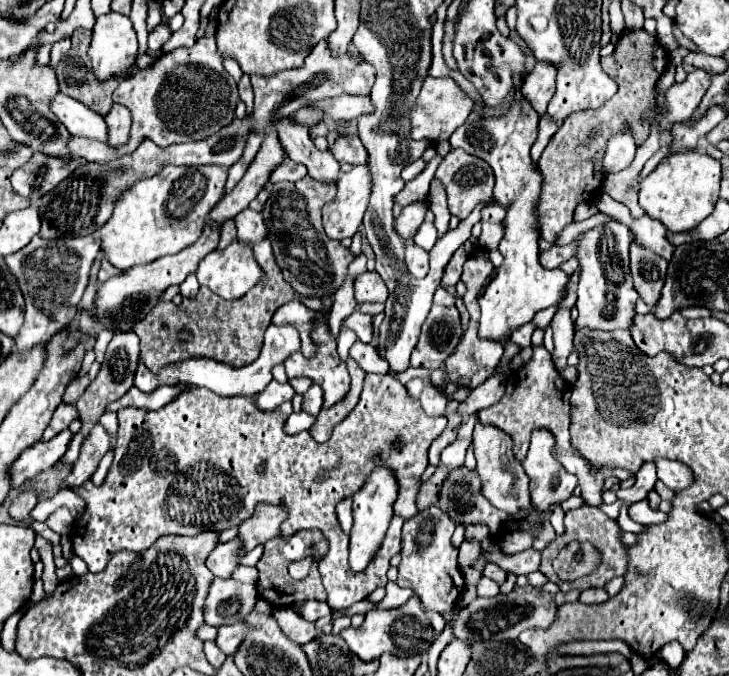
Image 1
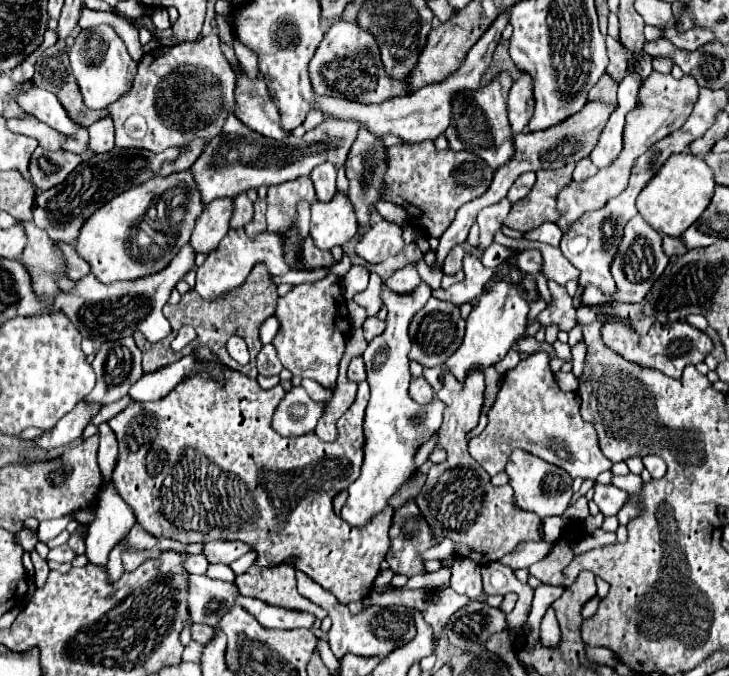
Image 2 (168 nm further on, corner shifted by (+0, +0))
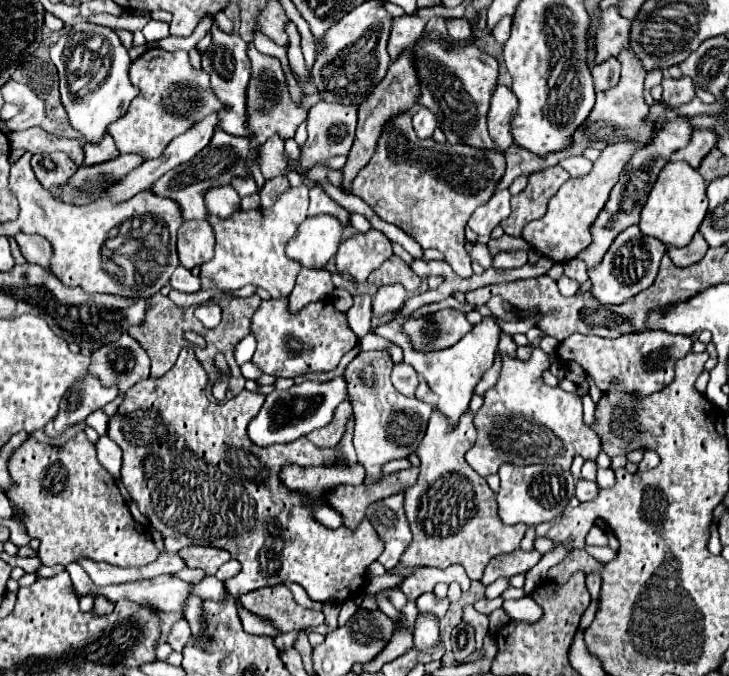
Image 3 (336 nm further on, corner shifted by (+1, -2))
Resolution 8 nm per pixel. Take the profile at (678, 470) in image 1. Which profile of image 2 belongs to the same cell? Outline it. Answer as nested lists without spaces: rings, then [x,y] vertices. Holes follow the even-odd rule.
[[[644,456],[642,460],[644,460],[646,470],[652,474],[652,478],[656,478],[656,480],[664,478],[664,474],[666,474],[666,464],[664,464],[664,460],[662,460],[660,456]]]

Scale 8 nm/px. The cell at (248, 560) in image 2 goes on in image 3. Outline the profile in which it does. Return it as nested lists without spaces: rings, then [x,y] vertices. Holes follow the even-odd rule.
[[[229,560],[229,562],[225,562],[219,570],[217,570],[217,574],[215,574],[215,578],[219,578],[219,580],[227,580],[227,578],[233,578],[237,572],[241,570],[241,564],[237,562],[237,560]]]

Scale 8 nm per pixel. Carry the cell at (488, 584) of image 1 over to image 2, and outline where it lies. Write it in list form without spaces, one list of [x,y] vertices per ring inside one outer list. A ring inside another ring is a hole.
[[[456,558],[452,564],[452,580],[450,588],[458,594],[476,600],[484,594],[482,586],[482,566],[476,566],[470,558]]]

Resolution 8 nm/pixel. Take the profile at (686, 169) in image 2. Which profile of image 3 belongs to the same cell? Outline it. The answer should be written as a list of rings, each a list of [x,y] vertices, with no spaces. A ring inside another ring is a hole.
[[[687,162],[665,164],[665,168],[659,172],[657,182],[647,198],[647,204],[641,210],[641,222],[639,222],[641,232],[645,236],[653,236],[661,240],[665,246],[677,246],[677,248],[687,246],[707,214],[705,188],[707,186],[703,176],[697,170],[693,170]]]

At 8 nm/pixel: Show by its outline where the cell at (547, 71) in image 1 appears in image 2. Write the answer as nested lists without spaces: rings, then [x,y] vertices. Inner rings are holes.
[[[522,74],[508,96],[508,118],[514,134],[522,132],[534,114],[534,80],[530,74]]]

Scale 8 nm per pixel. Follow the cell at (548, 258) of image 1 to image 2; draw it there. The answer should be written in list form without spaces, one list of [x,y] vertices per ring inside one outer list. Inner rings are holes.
[[[524,250],[518,256],[518,266],[522,272],[536,276],[542,270],[542,254],[540,250]]]

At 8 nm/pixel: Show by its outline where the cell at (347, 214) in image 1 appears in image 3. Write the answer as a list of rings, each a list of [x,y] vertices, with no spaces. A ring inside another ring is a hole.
[[[313,216],[307,218],[295,232],[295,236],[287,242],[287,258],[299,262],[303,268],[323,268],[337,252],[341,242],[343,226],[333,216]]]

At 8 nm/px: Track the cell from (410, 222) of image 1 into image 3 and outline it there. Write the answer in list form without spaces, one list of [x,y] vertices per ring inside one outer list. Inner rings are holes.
[[[371,230],[367,234],[355,234],[339,244],[335,254],[337,274],[347,274],[353,282],[365,282],[391,254],[391,240],[383,232]]]

